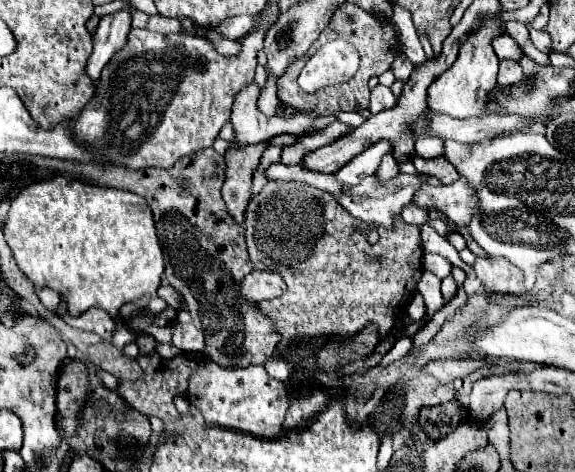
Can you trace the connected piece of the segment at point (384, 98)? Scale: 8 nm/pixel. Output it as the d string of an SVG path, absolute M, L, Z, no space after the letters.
M377 84L373 90L371 90L371 102L369 102L369 112L371 114L377 114L381 110L387 110L387 108L393 108L395 106L395 98L391 94L391 90L387 86L381 86Z

